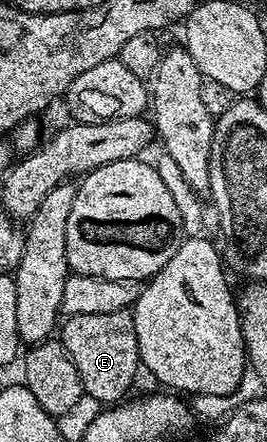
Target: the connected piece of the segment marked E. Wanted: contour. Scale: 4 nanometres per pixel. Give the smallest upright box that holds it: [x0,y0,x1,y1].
[60,311,140,405]

